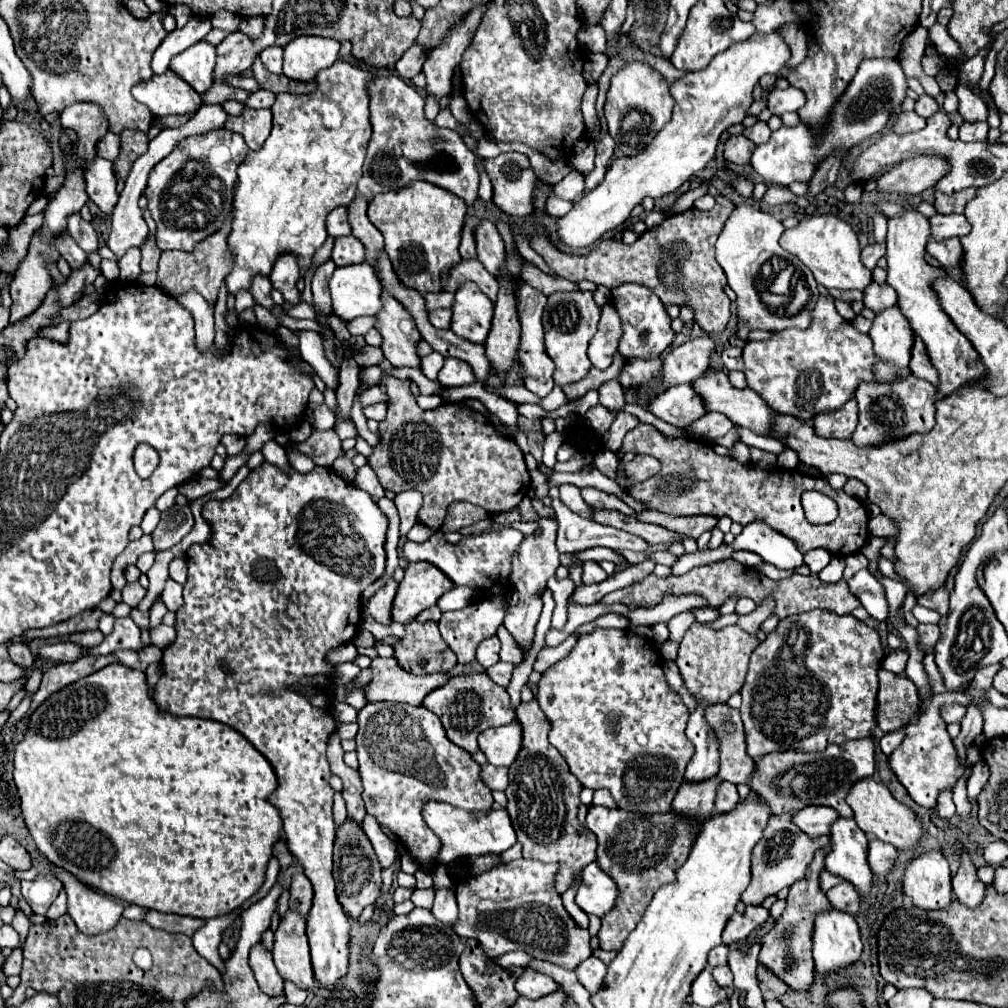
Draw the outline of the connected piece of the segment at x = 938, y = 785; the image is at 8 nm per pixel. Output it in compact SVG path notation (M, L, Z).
M946 692L941 695L933 695L927 701L927 709L921 709L921 713L909 721L907 725L907 737L903 743L889 755L889 765L901 785L907 789L911 799L925 807L925 809L935 809L937 807L937 797L943 791L953 791L957 781L963 777L967 771L967 765L961 763L957 749L953 745L953 739L947 733L947 723L941 719L939 709L947 703L959 703L969 705L971 697L967 697L962 692Z

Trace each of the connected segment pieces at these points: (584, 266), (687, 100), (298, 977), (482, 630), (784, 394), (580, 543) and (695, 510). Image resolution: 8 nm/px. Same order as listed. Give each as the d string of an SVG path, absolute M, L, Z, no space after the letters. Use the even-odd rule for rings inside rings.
M719 195L715 197L715 207L711 211L689 209L685 213L669 215L659 227L647 229L633 245L625 245L623 241L603 239L599 249L589 251L587 255L573 255L559 251L543 225L533 225L531 247L539 253L549 269L569 281L583 281L589 279L593 283L605 285L609 289L619 287L623 283L637 283L649 287L663 305L689 305L695 311L695 321L709 333L719 333L725 329L729 321L729 297L725 295L723 287L727 285L725 271L715 261L715 241L725 227L725 221L733 213L735 205ZM661 253L663 253L663 267L661 267Z
M771 31L767 35L755 33L753 37L731 45L719 53L707 69L699 73L687 73L685 77L669 85L669 93L675 99L671 133L659 133L645 153L639 157L619 157L607 169L607 175L599 187L583 195L573 209L557 221L559 237L571 249L583 249L603 237L609 229L619 227L643 197L663 197L679 189L691 175L707 167L715 157L719 137L727 127L743 123L755 97L753 91L763 75L779 73L791 59L791 49L783 39L783 33Z
M287 911L281 919L275 931L273 959L275 967L279 969L279 975L285 981L291 981L303 991L311 991L317 985L305 935L305 919L299 913Z
M495 595L495 597L485 597L485 599L477 601L475 607L461 609L461 611L451 611L451 613L443 613L443 617L439 621L439 629L441 629L441 635L447 641L447 645L457 655L459 663L471 663L471 661L475 661L475 649L477 649L477 645L483 639L487 639L487 637L491 637L491 635L497 633L497 627L503 623L507 607L509 605L507 605L505 597Z
M821 295L809 329L785 329L777 331L769 341L749 341L743 347L743 361L749 389L757 391L773 409L779 409L785 415L793 415L797 419L811 419L823 411L843 407L843 403L853 395L861 381L873 381L871 365L875 363L875 355L871 349L871 339L855 331L853 325L837 313L831 297Z
M557 493L553 495L553 509L559 521L559 531L557 531L559 553L581 551L595 545L611 549L631 549L631 551L645 551L649 547L649 543L643 541L641 537L579 517L571 509L567 509L567 505L561 503Z
M639 423L635 429L631 429L625 435L621 451L653 455L661 461L659 475L629 487L629 495L645 503L653 511L661 511L671 517L727 515L741 525L763 519L775 531L793 539L801 553L807 553L815 547L825 547L833 555L841 553L845 557L849 553L857 553L869 539L869 515L865 511L865 505L845 491L831 489L825 477L811 477L799 471L767 471L757 465L741 465L729 455L717 455L713 451L713 445L705 439L667 437L649 423ZM807 489L815 489L837 503L839 517L831 525L811 525L805 519L801 493Z

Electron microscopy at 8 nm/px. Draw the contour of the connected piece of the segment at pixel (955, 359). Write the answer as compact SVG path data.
M909 209L899 219L889 219L889 233L887 233L887 283L897 291L899 309L911 323L911 329L923 339L927 347L927 355L931 365L939 373L937 393L941 397L951 395L963 383L975 381L985 373L985 365L981 363L979 353L969 343L969 339L959 333L947 313L941 309L935 291L931 289L931 279L943 275L941 267L931 267L925 263L925 245L929 241L929 221L919 211Z

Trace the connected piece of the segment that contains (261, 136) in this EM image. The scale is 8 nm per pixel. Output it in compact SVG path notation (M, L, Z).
M243 107L243 113L237 117L227 117L225 129L231 129L243 135L249 149L261 149L265 139L271 133L271 111L269 109L249 109Z

